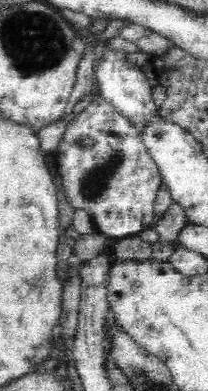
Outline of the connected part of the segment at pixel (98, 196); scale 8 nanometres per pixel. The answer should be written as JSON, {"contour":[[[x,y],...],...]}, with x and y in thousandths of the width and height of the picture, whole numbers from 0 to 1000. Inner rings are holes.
{"contour":[[[495,248],[457,253],[322,317],[274,373],[279,437],[361,535],[423,542],[462,591],[591,611],[731,583],[774,448],[663,330]]]}

